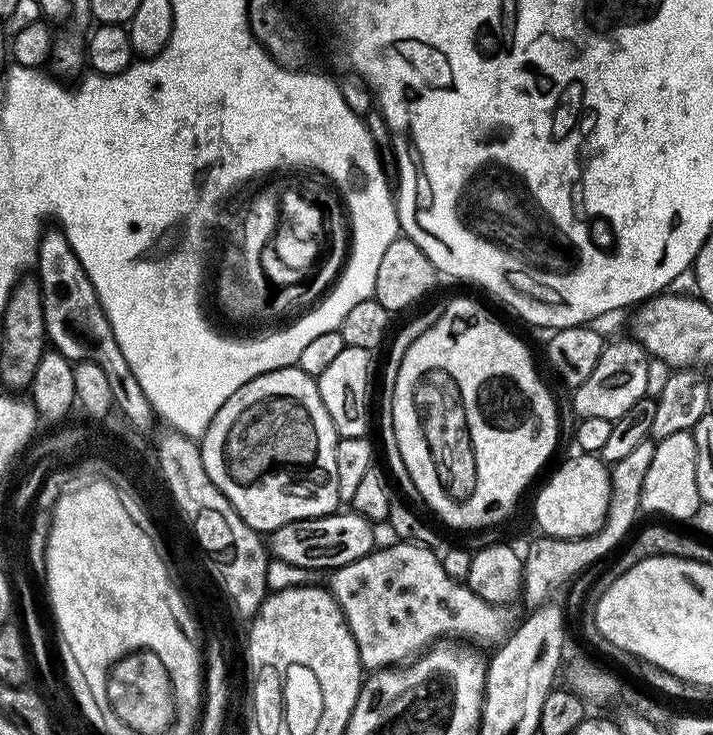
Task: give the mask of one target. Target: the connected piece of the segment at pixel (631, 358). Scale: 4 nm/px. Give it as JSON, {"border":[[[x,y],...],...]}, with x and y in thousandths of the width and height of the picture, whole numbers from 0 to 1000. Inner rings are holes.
{"border":[[[891,460],[882,463],[864,463],[849,467],[844,487],[839,487],[839,498],[833,498],[827,514],[816,520],[801,535],[802,555],[809,561],[813,571],[822,569],[850,569],[860,573],[872,569],[889,547],[906,540],[906,503],[912,486],[898,464]]]}

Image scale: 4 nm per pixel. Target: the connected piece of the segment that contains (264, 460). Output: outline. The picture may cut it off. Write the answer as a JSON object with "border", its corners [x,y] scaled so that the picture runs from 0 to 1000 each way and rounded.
{"border":[[[411,498],[374,506],[334,525],[334,531],[306,552],[306,563],[300,563],[278,603],[283,634],[289,634],[295,656],[311,667],[331,698],[358,724],[379,727],[390,721],[390,716],[401,716],[401,710],[461,702],[478,690],[474,629],[468,629],[473,597],[471,581],[463,563],[457,563],[457,552],[452,552],[443,517]]]}

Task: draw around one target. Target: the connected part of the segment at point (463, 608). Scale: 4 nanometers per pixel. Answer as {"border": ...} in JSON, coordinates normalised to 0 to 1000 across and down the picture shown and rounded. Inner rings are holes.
{"border":[[[550,737],[546,746],[529,744],[502,759],[502,765],[464,774],[461,784],[466,785],[457,790],[457,799],[474,819],[491,852],[491,863],[496,863],[505,906],[511,912],[560,906],[576,899],[619,868],[644,868],[668,879],[696,879],[712,869],[712,861],[721,853],[721,842],[718,844],[708,823],[684,822],[676,814],[670,814],[670,808],[665,808],[665,803],[659,803],[655,793],[631,786],[631,781],[626,781],[623,774],[621,761],[590,740]]]}

